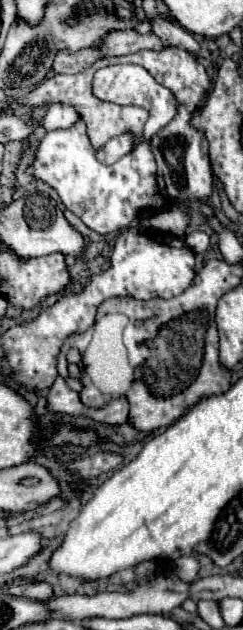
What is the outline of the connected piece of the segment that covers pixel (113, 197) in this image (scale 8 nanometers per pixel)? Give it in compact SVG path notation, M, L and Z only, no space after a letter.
M76 122L64 130L48 132L36 150L36 160L28 172L36 180L50 184L60 194L66 208L98 234L118 232L146 212L162 210L168 204L168 196L156 174L156 162L148 142L142 142L142 152L130 152L118 162L106 166L98 162L96 150L88 140L86 126L82 122Z

